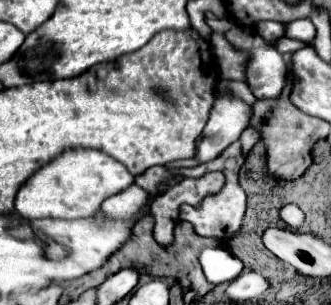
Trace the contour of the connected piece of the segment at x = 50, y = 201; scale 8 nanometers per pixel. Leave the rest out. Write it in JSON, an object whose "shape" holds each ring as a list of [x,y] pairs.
{"shape":[[[69,150],[63,152],[57,160],[45,164],[23,184],[17,194],[17,214],[21,214],[25,220],[89,218],[99,210],[103,200],[123,192],[133,182],[135,176],[129,174],[127,168],[123,168],[123,164],[111,156],[105,156],[97,150]]]}

